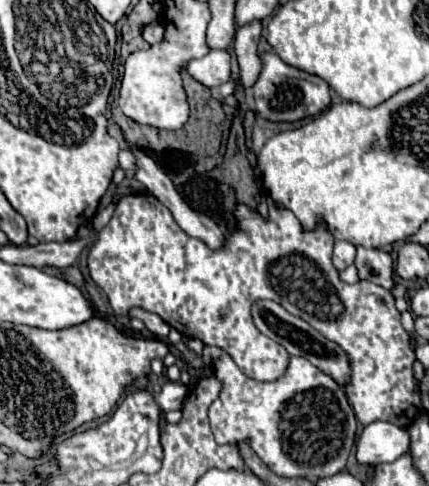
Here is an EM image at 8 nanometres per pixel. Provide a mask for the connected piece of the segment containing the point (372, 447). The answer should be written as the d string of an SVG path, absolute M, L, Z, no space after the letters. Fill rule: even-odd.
M371 422L363 428L357 440L359 464L395 462L409 450L409 432L389 422Z

